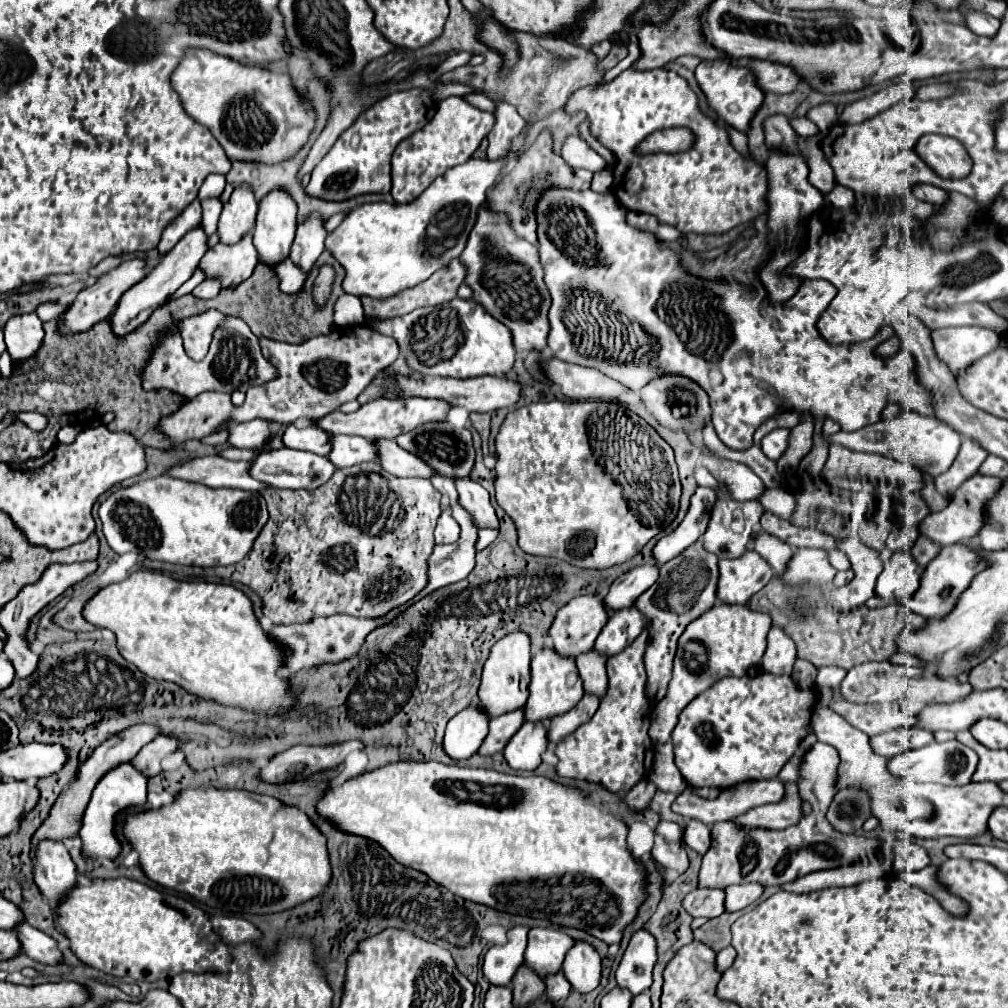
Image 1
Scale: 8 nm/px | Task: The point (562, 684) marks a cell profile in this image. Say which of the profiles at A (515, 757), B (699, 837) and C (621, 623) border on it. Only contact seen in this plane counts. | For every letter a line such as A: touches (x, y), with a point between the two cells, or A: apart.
A: touches (535, 723)
B: apart
C: apart

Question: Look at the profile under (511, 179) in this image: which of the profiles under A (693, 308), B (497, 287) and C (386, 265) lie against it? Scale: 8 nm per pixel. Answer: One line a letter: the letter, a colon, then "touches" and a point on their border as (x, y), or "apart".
A: touches (537, 205)
B: touches (510, 226)
C: touches (501, 175)

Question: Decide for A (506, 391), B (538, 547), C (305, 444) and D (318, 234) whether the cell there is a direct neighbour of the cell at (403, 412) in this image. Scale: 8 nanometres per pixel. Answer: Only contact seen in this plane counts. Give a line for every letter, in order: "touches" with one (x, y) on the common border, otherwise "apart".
A: touches (427, 396)
B: apart
C: touches (322, 428)
D: apart

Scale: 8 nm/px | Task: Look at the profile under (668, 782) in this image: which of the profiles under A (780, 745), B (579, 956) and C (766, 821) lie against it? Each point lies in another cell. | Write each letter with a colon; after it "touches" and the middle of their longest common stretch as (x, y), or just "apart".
A: touches (675, 763)
B: apart
C: apart

